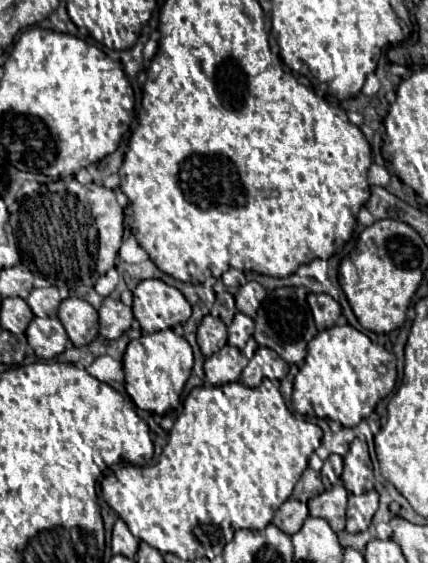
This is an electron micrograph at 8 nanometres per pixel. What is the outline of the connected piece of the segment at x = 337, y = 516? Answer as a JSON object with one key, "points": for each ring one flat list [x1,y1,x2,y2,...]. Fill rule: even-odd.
{"points":[[336,482,332,490,322,492,308,500,310,516,324,518,334,532,342,532,346,526,346,498,348,492,342,486,342,482]]}

